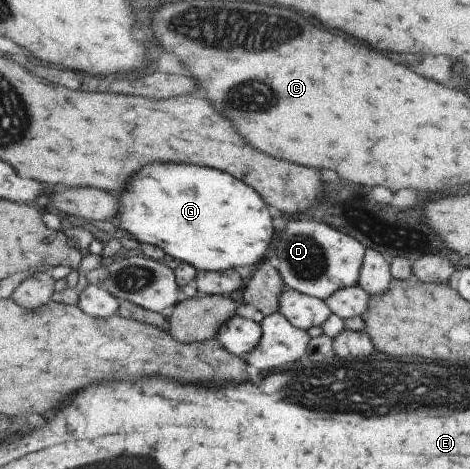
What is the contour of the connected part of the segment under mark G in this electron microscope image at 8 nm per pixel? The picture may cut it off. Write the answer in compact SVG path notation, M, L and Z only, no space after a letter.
M154 163L144 167L134 183L117 196L120 199L120 215L109 220L112 224L132 235L138 242L162 248L172 258L191 263L199 271L252 267L267 259L268 251L272 250L276 233L270 207L256 189L244 181L238 181L230 173L198 165Z

